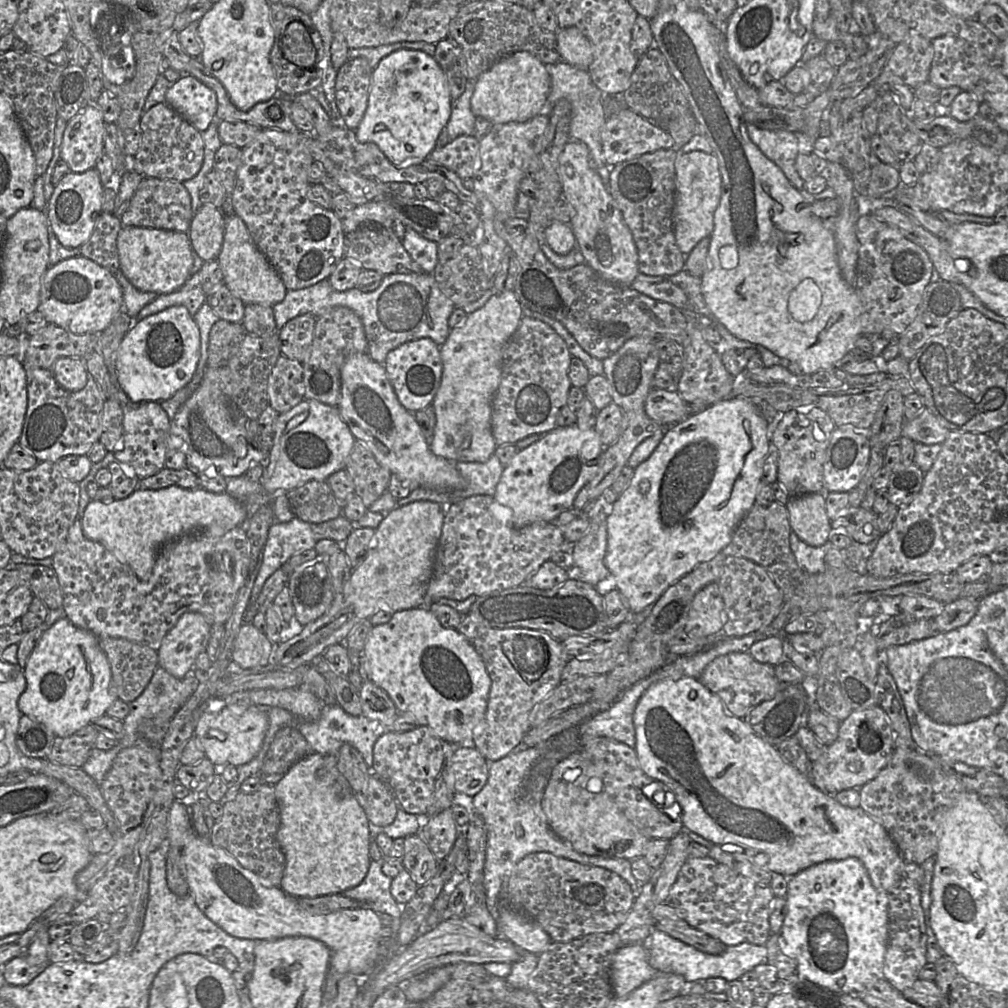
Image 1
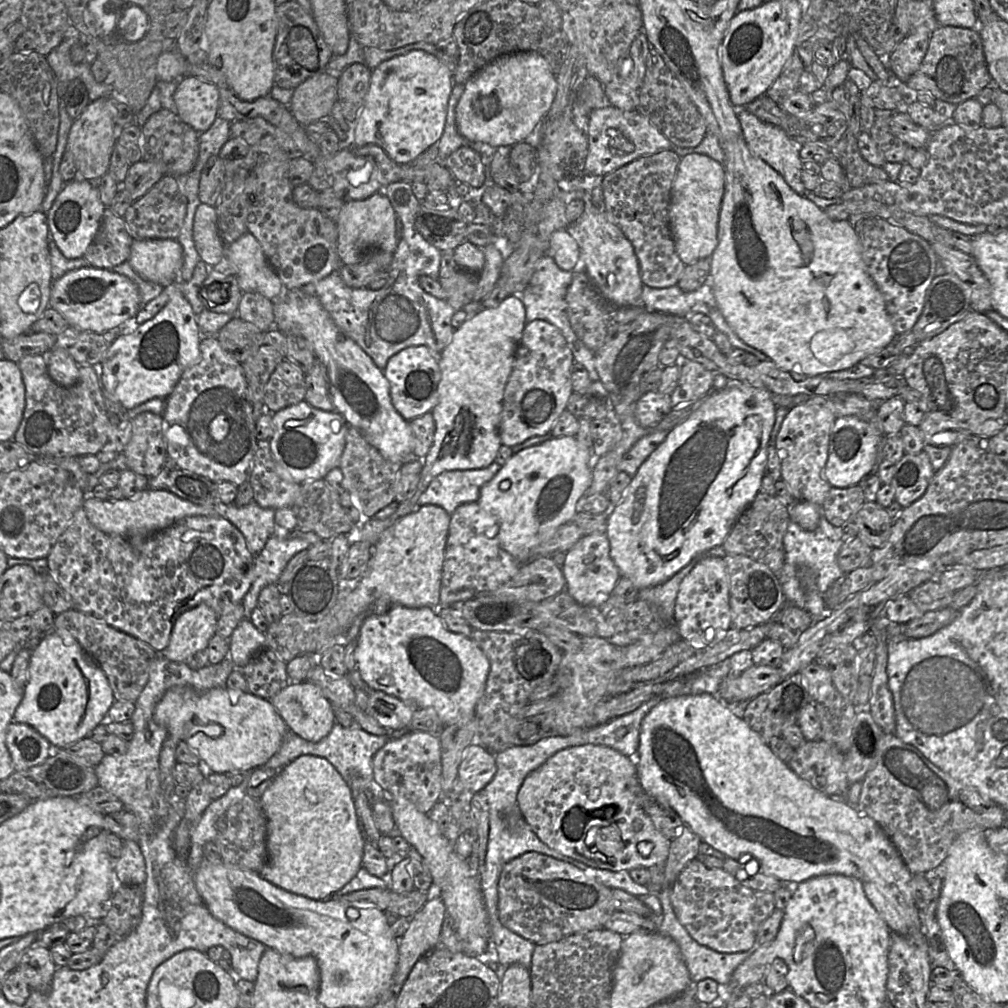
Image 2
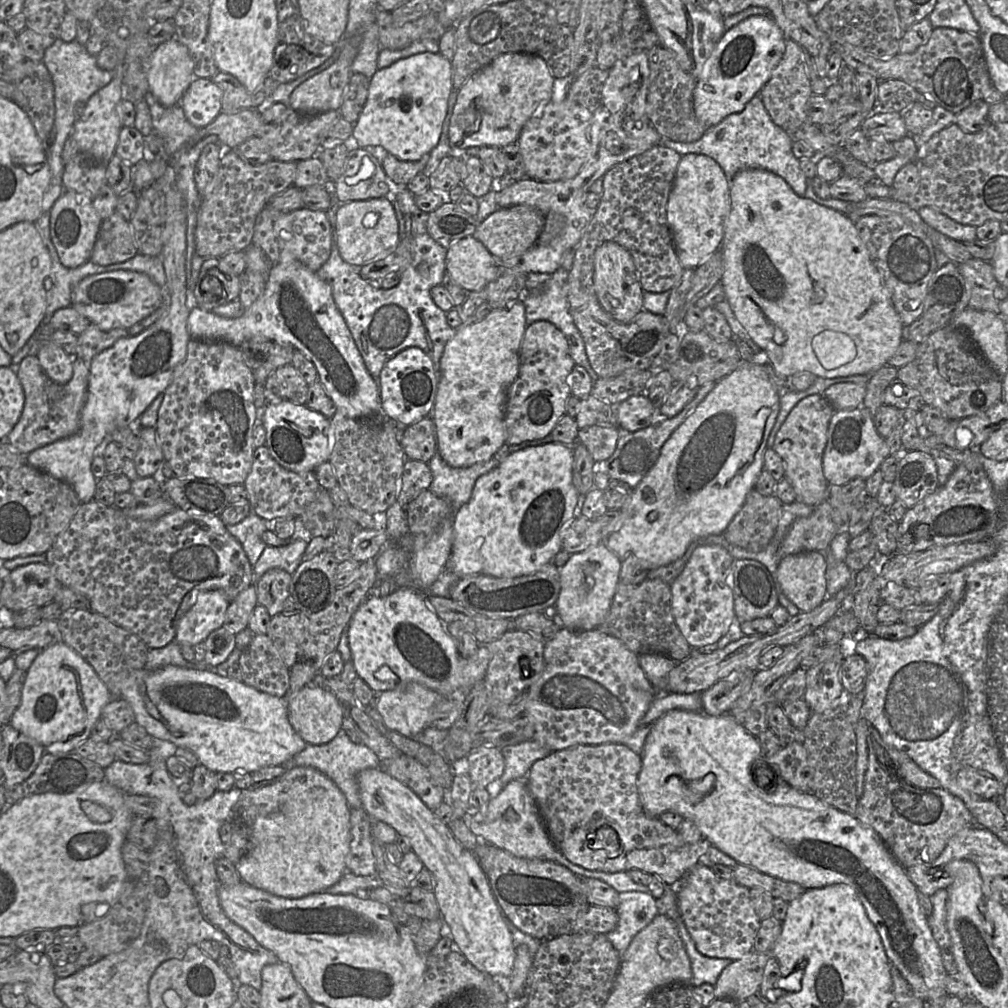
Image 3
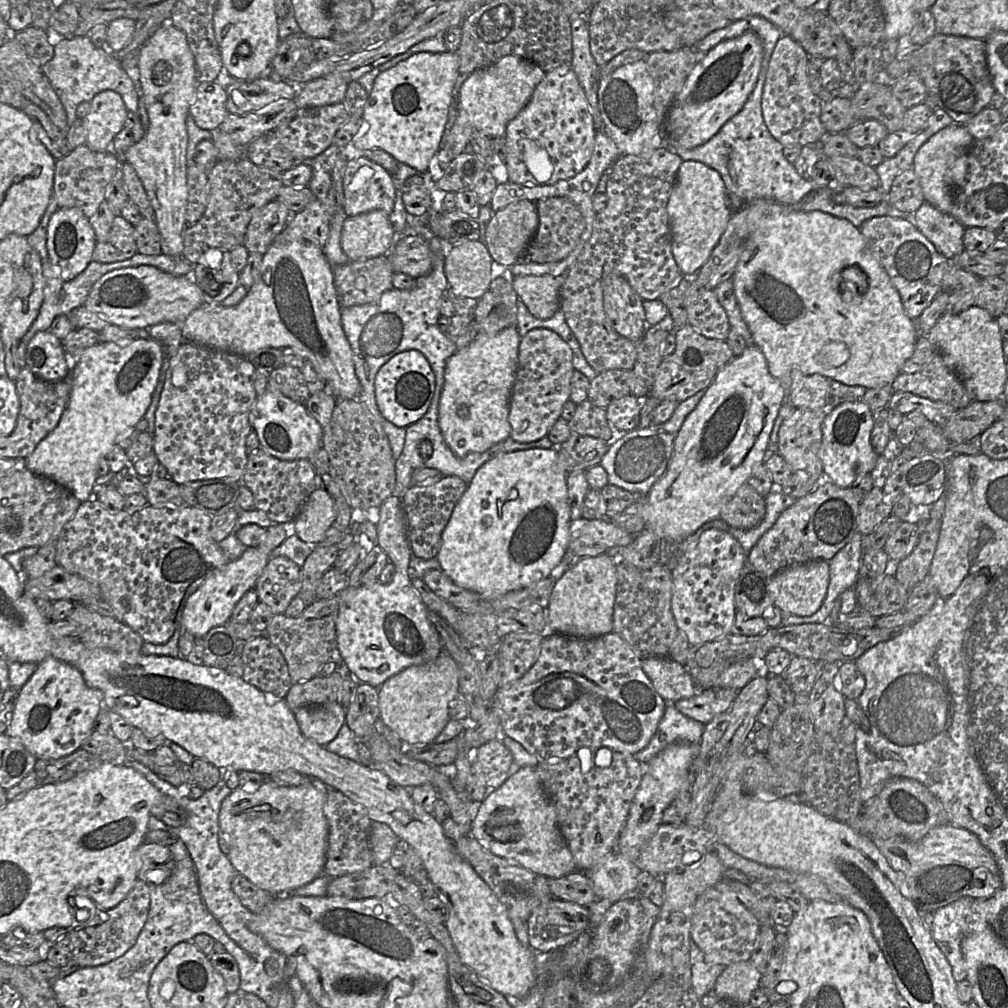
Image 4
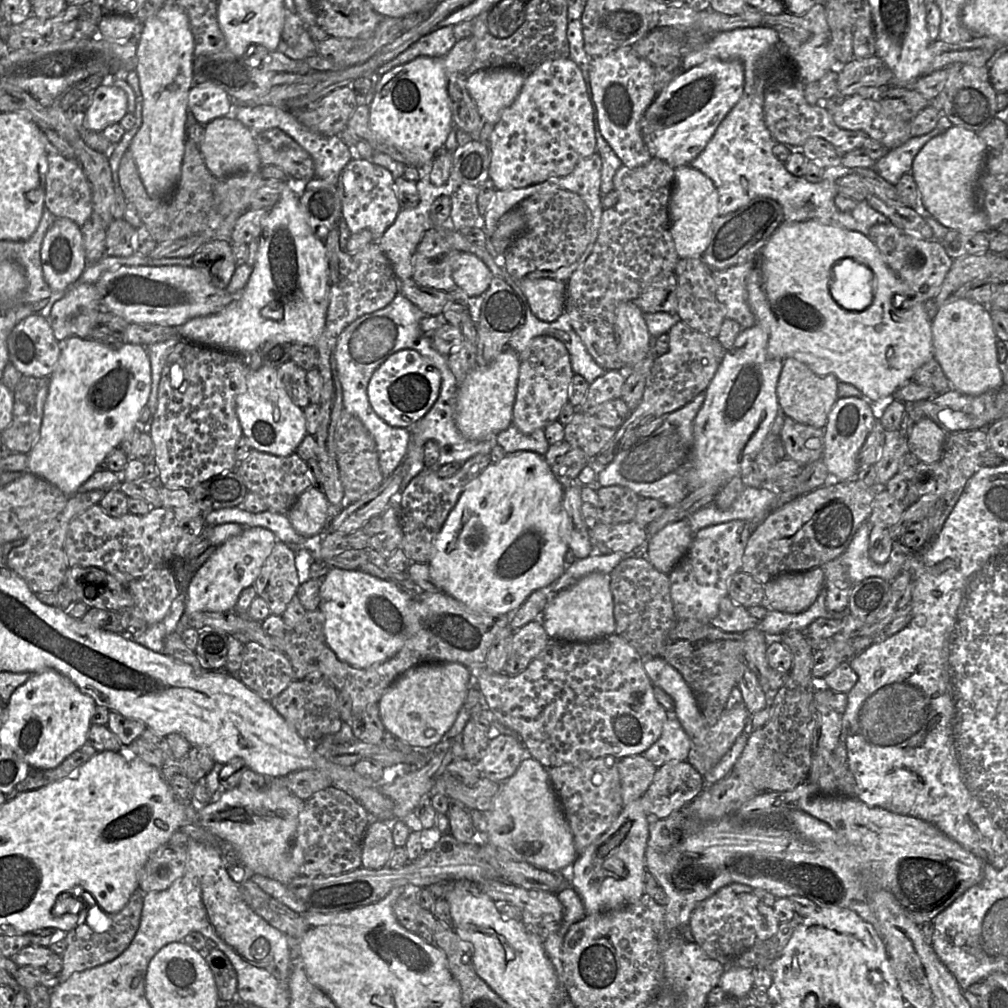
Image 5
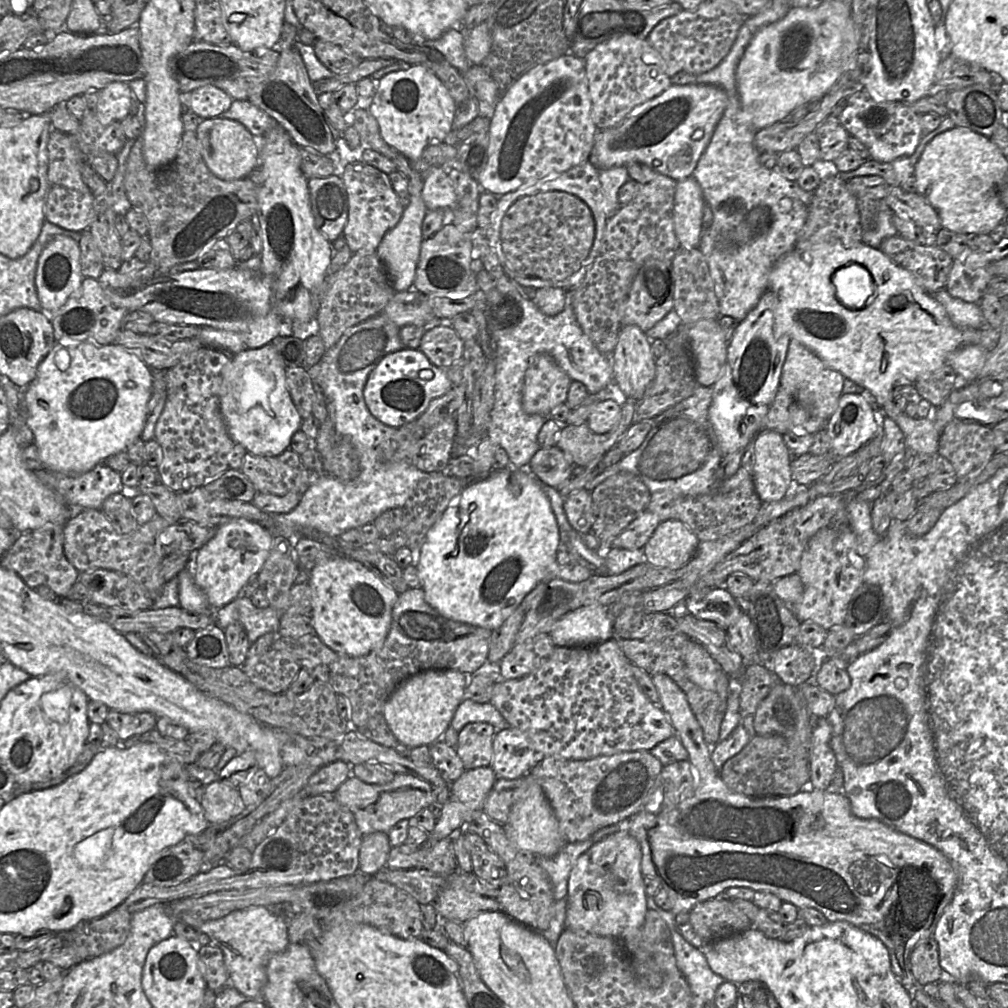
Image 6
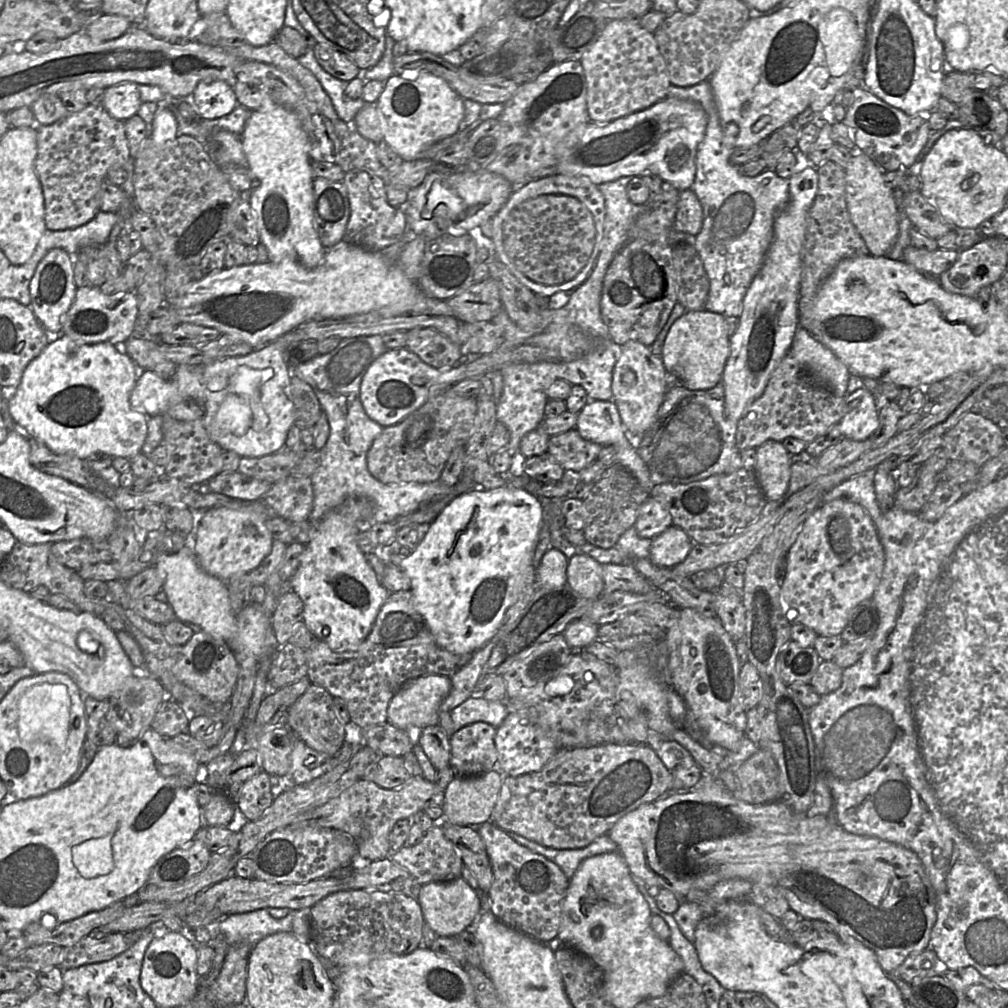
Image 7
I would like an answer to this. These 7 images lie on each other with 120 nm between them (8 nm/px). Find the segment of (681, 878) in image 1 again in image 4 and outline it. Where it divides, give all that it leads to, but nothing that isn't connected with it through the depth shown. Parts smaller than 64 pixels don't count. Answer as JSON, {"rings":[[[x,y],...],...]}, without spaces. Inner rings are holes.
{"rings":[[[721,879],[697,898],[691,920],[691,939],[703,952],[706,962],[728,966],[750,959],[760,925],[756,917],[739,901],[727,879]]]}

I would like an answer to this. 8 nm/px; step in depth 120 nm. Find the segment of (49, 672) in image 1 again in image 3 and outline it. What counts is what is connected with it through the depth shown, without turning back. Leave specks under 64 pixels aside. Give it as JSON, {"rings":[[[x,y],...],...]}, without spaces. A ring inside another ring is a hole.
{"rings":[[[59,642],[43,649],[27,670],[21,702],[10,719],[10,725],[39,742],[46,753],[68,753],[90,737],[92,728],[110,700],[111,693],[94,668],[65,642]]]}

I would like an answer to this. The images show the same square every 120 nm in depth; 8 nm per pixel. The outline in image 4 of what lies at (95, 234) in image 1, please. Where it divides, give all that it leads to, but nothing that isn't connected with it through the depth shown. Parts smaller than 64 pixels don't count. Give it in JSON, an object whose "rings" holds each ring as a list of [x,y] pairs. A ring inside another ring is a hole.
{"rings":[[[117,215],[108,236],[96,243],[92,260],[113,263],[133,257],[137,251],[135,226]]]}

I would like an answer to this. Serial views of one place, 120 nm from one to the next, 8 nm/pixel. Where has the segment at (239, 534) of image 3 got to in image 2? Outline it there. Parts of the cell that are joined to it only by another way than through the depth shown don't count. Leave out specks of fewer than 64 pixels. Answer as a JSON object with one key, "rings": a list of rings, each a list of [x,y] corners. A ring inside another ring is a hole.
{"rings":[[[253,499],[240,507],[234,503],[220,505],[220,514],[243,534],[248,549],[255,557],[279,529],[275,524],[275,510],[259,506]]]}

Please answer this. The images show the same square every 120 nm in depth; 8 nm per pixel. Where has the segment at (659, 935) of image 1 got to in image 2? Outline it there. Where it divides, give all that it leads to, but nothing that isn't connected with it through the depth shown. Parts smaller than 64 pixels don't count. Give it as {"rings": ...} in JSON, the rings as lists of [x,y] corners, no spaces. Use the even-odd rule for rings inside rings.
{"rings":[[[671,886],[665,887],[657,893],[657,896],[662,906],[662,916],[658,919],[659,931],[671,937],[679,945],[683,959],[688,968],[691,981],[696,984],[701,980],[710,978],[715,980],[720,986],[722,986],[722,988],[723,986],[728,986],[735,969],[752,954],[753,950],[737,953],[720,953],[699,944],[688,934],[686,929],[679,922],[673,910],[670,898]]]}

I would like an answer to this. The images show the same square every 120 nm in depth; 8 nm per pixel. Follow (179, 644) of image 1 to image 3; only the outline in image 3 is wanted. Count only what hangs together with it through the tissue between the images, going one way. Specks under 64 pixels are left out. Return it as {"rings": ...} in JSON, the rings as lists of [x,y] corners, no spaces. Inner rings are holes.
{"rings":[[[200,591],[178,622],[175,640],[195,646],[222,627],[230,601],[221,591]]]}

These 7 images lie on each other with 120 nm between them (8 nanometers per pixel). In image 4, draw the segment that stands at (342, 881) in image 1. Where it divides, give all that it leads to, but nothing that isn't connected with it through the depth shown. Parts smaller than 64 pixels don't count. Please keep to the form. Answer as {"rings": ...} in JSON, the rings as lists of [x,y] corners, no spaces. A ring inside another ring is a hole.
{"rings":[[[319,779],[300,786],[278,786],[262,782],[256,789],[237,787],[222,801],[219,837],[229,846],[228,859],[236,872],[275,897],[301,887],[323,874],[328,843],[328,823],[323,812],[325,785]]]}

